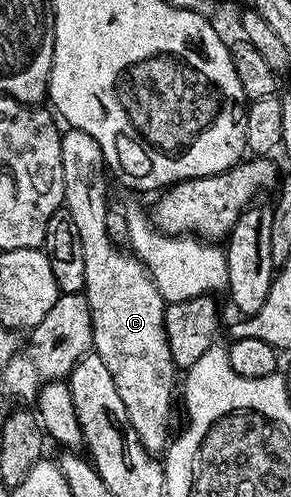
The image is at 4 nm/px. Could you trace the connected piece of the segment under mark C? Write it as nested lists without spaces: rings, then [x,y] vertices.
[[[74,129],[64,130],[62,137],[63,207],[69,213],[69,217],[73,217],[73,225],[77,228],[77,237],[81,237],[81,249],[85,256],[85,285],[82,293],[87,296],[89,313],[92,314],[93,351],[101,357],[101,361],[105,361],[109,373],[113,373],[113,385],[117,385],[117,393],[121,401],[125,401],[125,413],[129,413],[129,421],[137,431],[141,445],[145,445],[145,449],[151,455],[159,457],[169,446],[169,436],[172,434],[171,394],[174,391],[176,394],[177,391],[177,379],[175,383],[177,368],[169,353],[163,324],[165,300],[148,275],[146,267],[135,258],[134,254],[128,253],[124,248],[113,246],[105,233],[105,217],[109,210],[108,180],[105,178],[103,154],[97,141],[93,141],[89,133]]]

